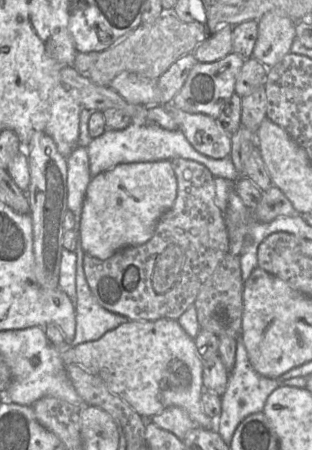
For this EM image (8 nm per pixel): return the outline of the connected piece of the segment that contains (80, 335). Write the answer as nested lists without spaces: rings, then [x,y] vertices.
[[[75,222],[74,229],[79,237],[76,242],[76,329],[70,343],[76,346],[81,343],[96,341],[106,332],[128,322],[129,318],[108,311],[102,307],[93,295],[84,273],[84,250],[80,240],[80,222]]]

